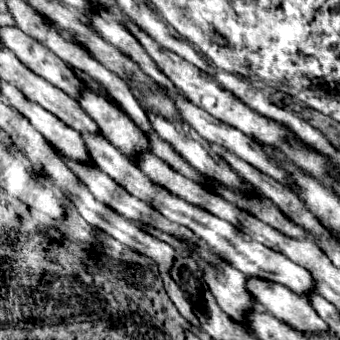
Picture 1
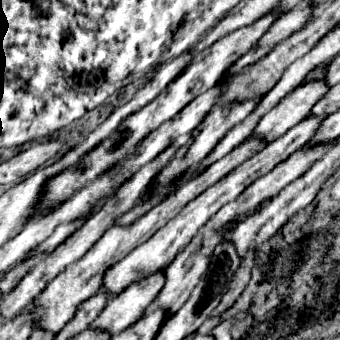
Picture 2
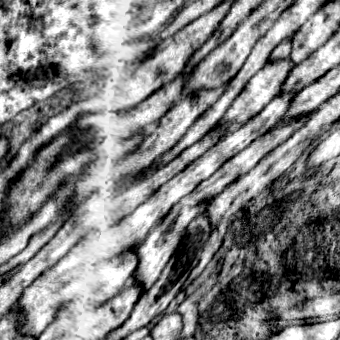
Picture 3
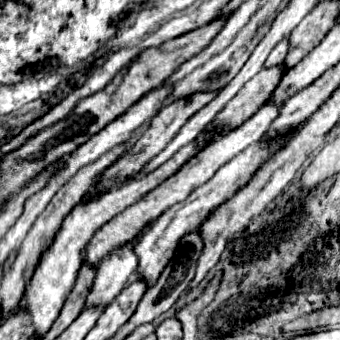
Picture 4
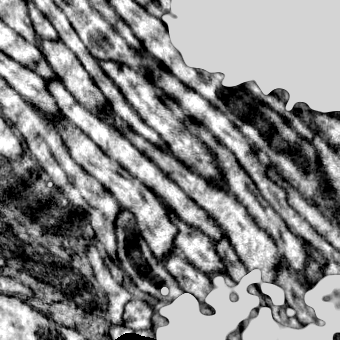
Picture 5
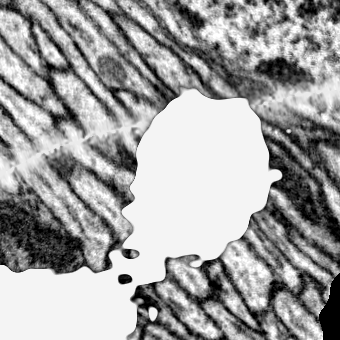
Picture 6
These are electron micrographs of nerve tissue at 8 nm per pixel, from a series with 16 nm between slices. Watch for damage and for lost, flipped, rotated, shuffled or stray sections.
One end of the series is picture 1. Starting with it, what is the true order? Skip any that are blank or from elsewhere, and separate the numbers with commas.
1, 2, 3, 4, 5, 6

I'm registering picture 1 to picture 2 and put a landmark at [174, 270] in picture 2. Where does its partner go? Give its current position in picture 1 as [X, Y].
[236, 278]

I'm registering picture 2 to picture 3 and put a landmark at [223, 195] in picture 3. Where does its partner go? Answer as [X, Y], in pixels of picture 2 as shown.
[248, 223]

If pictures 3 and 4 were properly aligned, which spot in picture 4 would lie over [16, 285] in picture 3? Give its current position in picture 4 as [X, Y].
[17, 280]

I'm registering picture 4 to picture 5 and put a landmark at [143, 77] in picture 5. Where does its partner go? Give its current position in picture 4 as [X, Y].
[162, 110]

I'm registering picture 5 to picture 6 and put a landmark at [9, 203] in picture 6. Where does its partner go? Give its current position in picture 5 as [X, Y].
[11, 172]

